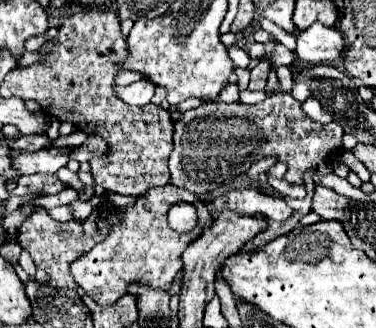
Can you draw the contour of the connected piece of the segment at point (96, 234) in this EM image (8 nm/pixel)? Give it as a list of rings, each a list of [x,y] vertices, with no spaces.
[[[105,204],[99,206],[95,210],[95,216],[91,216],[91,220],[87,220],[87,224],[75,224],[75,222],[57,222],[53,220],[43,208],[37,210],[33,216],[29,216],[19,234],[17,234],[17,242],[21,244],[23,250],[27,250],[31,254],[31,258],[35,260],[37,266],[37,280],[43,280],[55,288],[75,288],[79,294],[83,294],[83,298],[87,298],[87,294],[77,286],[77,282],[73,280],[69,266],[73,260],[81,258],[83,254],[87,254],[95,244],[99,244],[99,240],[103,240],[103,236],[107,236],[107,232],[111,230],[111,224],[115,224],[115,220],[119,220],[119,216],[115,216],[113,212],[115,206]]]

